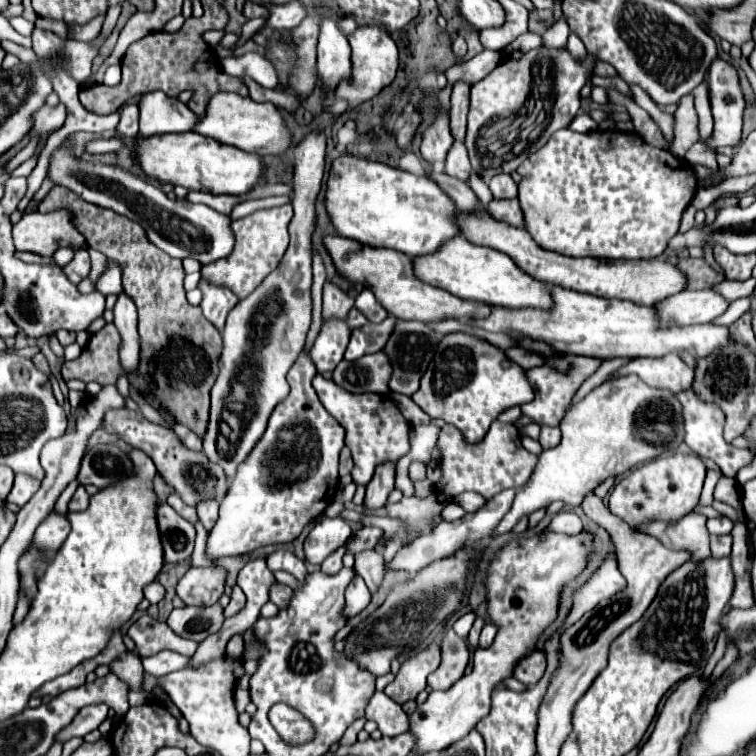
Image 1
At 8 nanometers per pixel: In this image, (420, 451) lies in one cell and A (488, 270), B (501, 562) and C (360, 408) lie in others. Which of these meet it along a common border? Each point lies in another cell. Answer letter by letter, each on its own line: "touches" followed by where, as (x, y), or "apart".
A: apart
B: apart
C: touches (409, 448)

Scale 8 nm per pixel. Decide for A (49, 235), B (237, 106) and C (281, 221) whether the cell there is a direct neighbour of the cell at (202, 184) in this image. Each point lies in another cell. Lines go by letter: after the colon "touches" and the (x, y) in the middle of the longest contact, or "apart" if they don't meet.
A: apart
B: touches (226, 144)
C: apart

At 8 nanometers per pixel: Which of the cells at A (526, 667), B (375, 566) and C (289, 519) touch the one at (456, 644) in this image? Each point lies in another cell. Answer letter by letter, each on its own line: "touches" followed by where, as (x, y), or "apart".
A: apart
B: apart
C: apart

